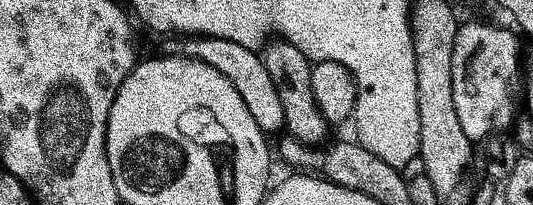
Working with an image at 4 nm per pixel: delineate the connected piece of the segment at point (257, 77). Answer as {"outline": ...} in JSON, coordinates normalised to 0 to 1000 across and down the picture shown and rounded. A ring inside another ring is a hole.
{"outline":[[[368,180],[345,195],[341,273],[358,278],[366,298],[383,298],[392,327],[415,346],[437,424],[445,424],[452,483],[460,483],[460,522],[467,522],[467,561],[482,580],[482,620],[499,659],[531,649],[538,585],[535,522],[527,522],[527,463],[520,463],[520,424],[501,341],[501,312],[477,239],[452,229],[452,210],[430,210],[430,190],[400,190],[398,180]]]}

